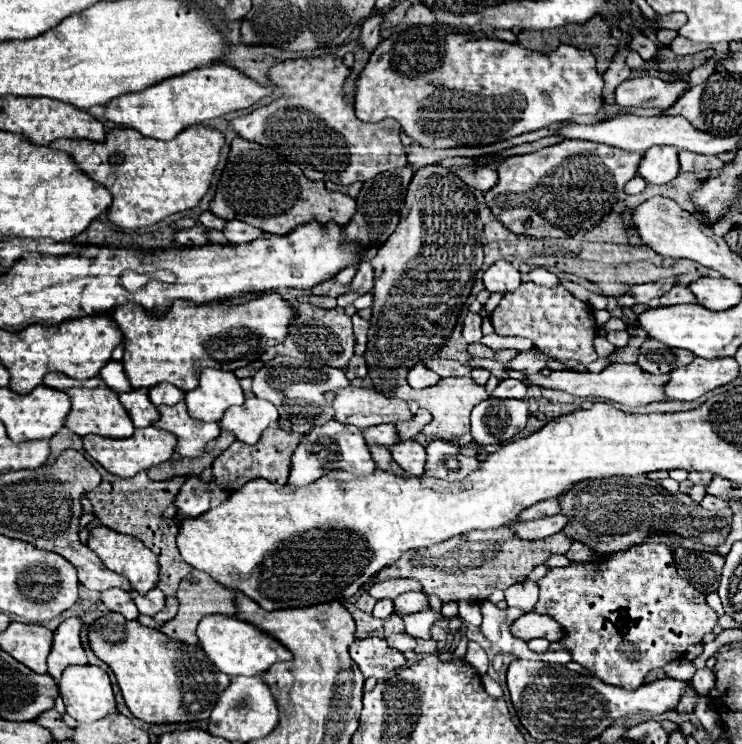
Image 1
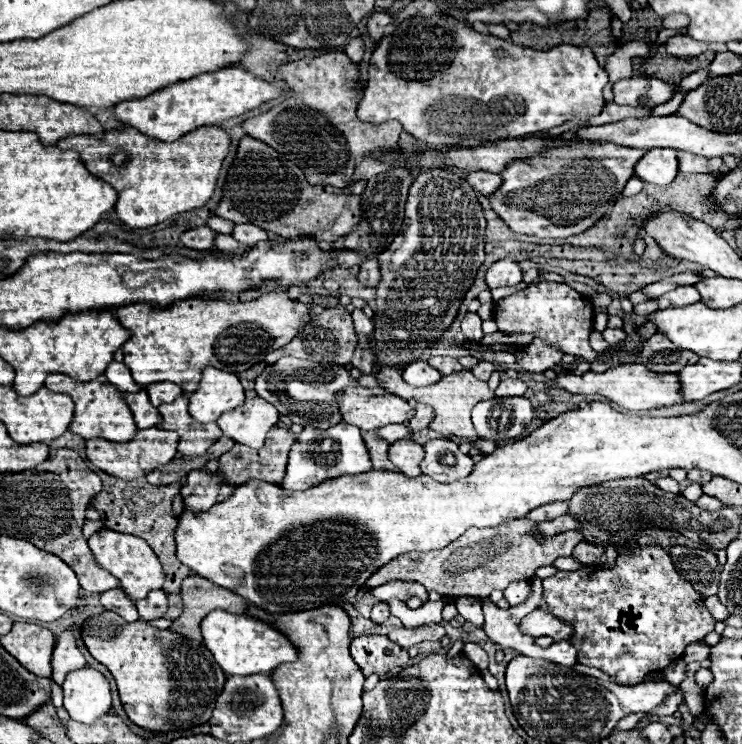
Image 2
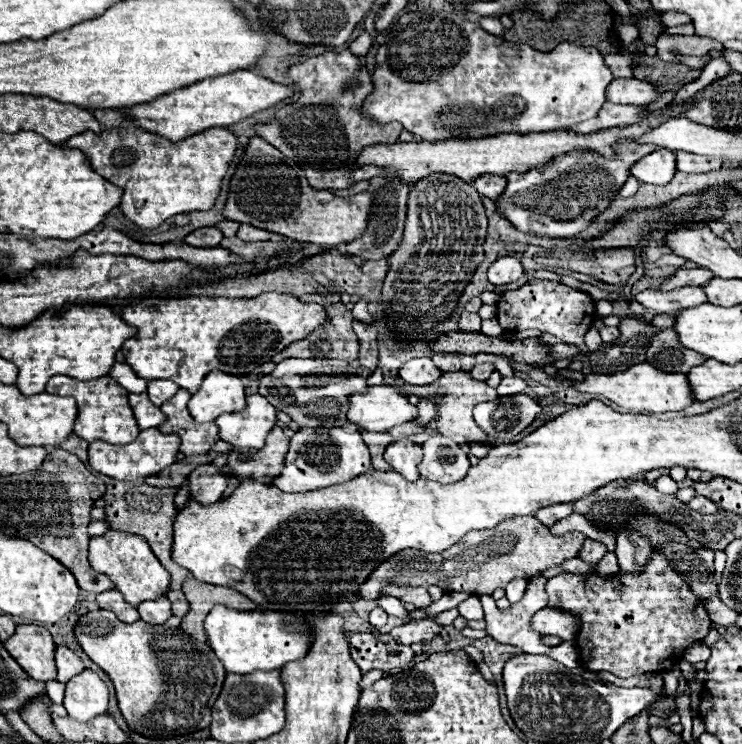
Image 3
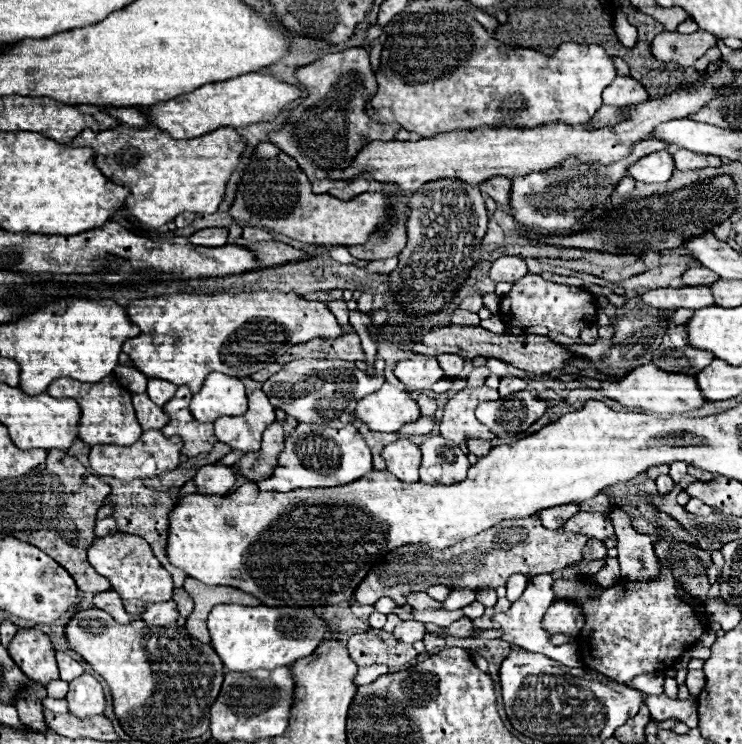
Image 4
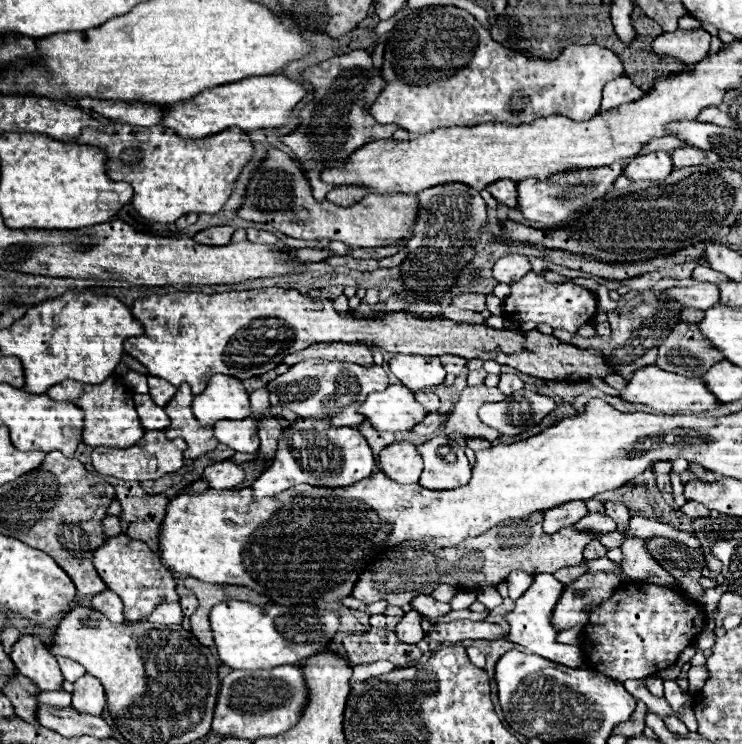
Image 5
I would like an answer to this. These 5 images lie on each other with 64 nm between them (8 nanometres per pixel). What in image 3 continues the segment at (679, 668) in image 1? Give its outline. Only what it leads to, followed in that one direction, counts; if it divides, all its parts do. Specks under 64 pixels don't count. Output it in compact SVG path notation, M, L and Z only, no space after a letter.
M666 670L664 672L664 690L666 694L672 694L678 688L678 678L682 676L682 670Z

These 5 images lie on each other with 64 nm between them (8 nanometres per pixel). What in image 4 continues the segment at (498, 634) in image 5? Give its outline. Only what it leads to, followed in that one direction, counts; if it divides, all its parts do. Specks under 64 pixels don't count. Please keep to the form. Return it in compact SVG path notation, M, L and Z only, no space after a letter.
M460 618L460 620L452 622L448 628L444 628L444 634L446 634L446 636L456 636L456 638L468 638L472 630L474 630L472 620Z

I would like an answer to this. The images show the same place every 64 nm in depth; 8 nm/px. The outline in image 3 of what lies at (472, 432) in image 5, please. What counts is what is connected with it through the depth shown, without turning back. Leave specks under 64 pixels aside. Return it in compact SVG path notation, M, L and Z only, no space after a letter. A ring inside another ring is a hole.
M458 371L453 373L444 373L433 384L416 386L410 384L398 384L394 386L396 390L404 392L404 396L418 396L420 400L432 400L438 406L438 420L436 420L436 430L444 436L450 438L458 438L454 440L456 444L468 444L468 442L488 442L488 436L476 426L474 418L472 418L472 408L480 402L488 402L488 400L496 400L498 394L494 388L490 388L486 382L474 380L469 373ZM447 387L445 395L437 394L437 388Z

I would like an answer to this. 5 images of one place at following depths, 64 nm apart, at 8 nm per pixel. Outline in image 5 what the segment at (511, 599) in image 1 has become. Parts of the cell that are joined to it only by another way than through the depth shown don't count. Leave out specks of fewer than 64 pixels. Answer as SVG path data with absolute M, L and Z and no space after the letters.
M512 572L506 582L508 582L508 596L512 600L518 600L530 588L530 584L534 582L534 576L522 574L522 572Z

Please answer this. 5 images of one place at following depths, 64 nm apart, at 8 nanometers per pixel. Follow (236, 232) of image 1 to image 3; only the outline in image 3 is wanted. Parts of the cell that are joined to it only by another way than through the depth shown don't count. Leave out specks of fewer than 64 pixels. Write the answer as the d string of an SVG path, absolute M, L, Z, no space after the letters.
M240 226L236 236L244 242L264 242L264 240L270 240L272 234L268 234L264 230L256 230L254 226Z

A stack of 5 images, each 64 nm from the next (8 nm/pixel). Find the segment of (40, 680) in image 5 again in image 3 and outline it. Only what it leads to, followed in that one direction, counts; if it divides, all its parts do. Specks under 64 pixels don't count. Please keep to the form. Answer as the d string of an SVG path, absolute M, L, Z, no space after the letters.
M18 624L12 638L4 640L4 648L32 678L42 682L56 678L56 664L52 658L56 644L46 628Z

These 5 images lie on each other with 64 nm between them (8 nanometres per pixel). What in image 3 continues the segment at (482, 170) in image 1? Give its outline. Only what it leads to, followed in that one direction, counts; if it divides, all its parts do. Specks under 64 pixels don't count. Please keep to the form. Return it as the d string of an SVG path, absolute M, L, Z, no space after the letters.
M482 174L482 178L476 178L472 186L486 198L498 198L504 188L506 188L506 178L504 176L492 176L492 174Z

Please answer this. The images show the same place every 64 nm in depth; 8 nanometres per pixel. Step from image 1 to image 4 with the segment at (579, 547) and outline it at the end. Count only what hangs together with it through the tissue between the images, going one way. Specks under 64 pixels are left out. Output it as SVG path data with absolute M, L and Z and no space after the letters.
M590 538L590 540L586 542L586 546L584 546L582 556L584 556L586 560L602 560L602 558L606 558L606 546L604 546L604 542Z

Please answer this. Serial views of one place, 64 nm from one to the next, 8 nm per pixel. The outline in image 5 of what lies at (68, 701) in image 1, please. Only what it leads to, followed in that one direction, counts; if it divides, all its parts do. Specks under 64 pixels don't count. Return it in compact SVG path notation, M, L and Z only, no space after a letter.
M84 674L74 682L72 690L72 708L80 714L100 716L106 706L106 694L98 678Z

